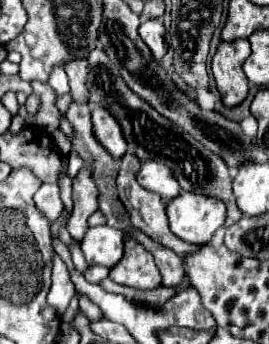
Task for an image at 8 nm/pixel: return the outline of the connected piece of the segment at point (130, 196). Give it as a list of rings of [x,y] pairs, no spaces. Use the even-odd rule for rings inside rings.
[[[127,153],[127,155],[123,155],[123,159],[121,159],[121,171],[119,171],[119,175],[117,175],[117,193],[119,193],[119,199],[121,199],[121,203],[125,205],[129,217],[131,217],[133,227],[141,229],[145,235],[149,235],[151,239],[155,239],[155,241],[161,243],[163,247],[173,249],[179,257],[185,257],[187,253],[197,251],[199,247],[191,247],[191,243],[183,243],[183,239],[179,239],[177,235],[171,233],[169,223],[167,223],[167,215],[165,215],[165,203],[163,203],[163,199],[161,199],[157,193],[151,193],[151,191],[147,191],[145,187],[141,187],[139,181],[137,181],[139,167],[141,167],[139,159],[137,159],[135,155],[129,155],[129,153]]]

